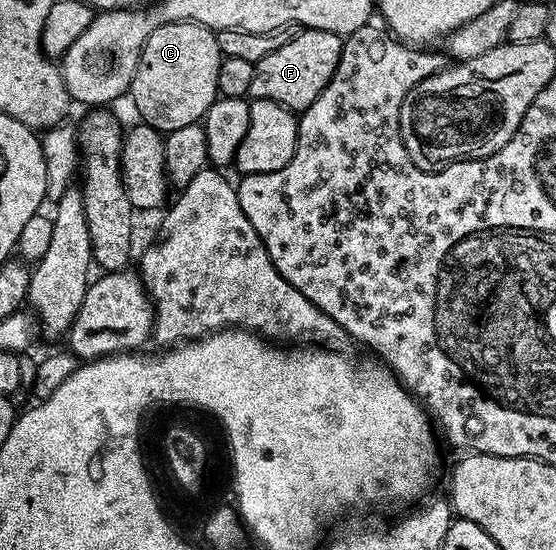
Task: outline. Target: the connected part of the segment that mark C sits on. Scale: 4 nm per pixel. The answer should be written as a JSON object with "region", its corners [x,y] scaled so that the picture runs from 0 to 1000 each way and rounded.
{"region":[[[304,40],[281,51],[281,58],[266,65],[252,95],[252,116],[245,116],[245,138],[237,138],[230,165],[230,178],[241,184],[241,193],[255,213],[250,216],[286,240],[338,233],[338,225],[347,222],[362,224],[385,180],[394,176],[392,133],[399,107],[392,64],[372,47],[362,47],[356,40]]]}

